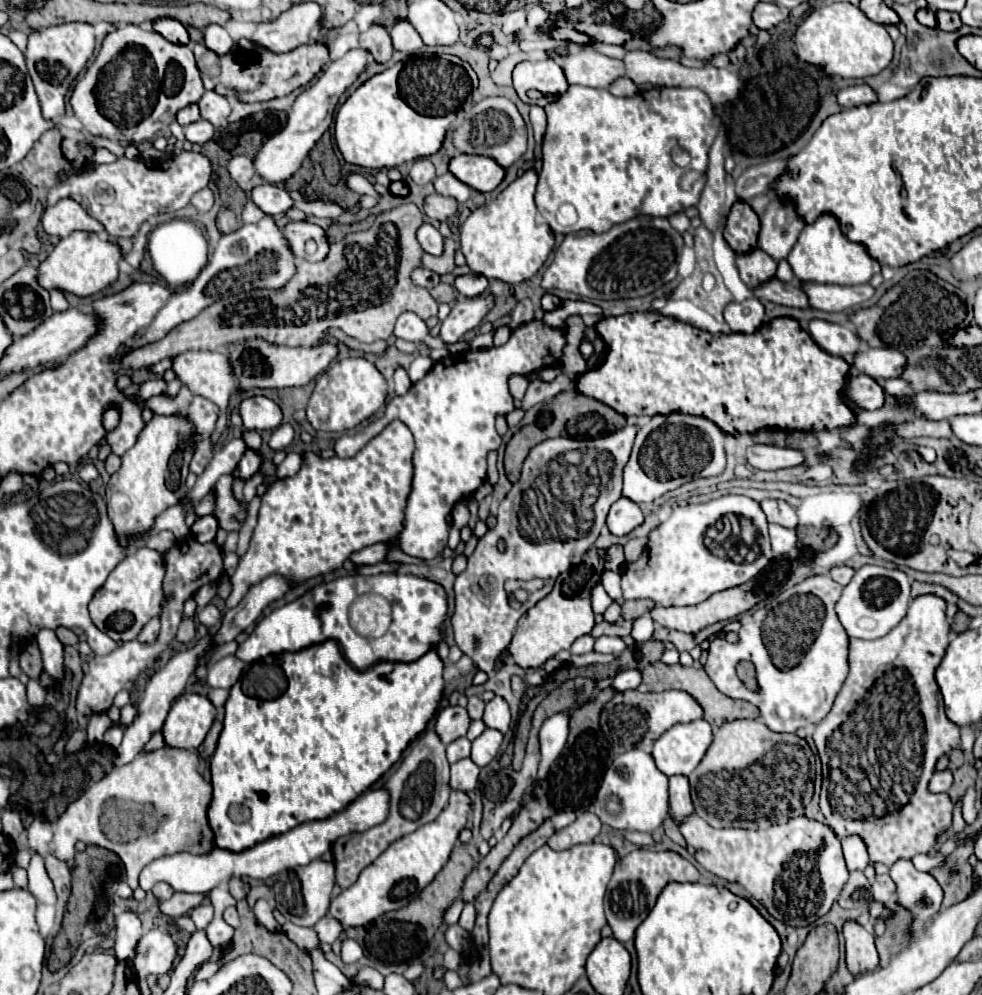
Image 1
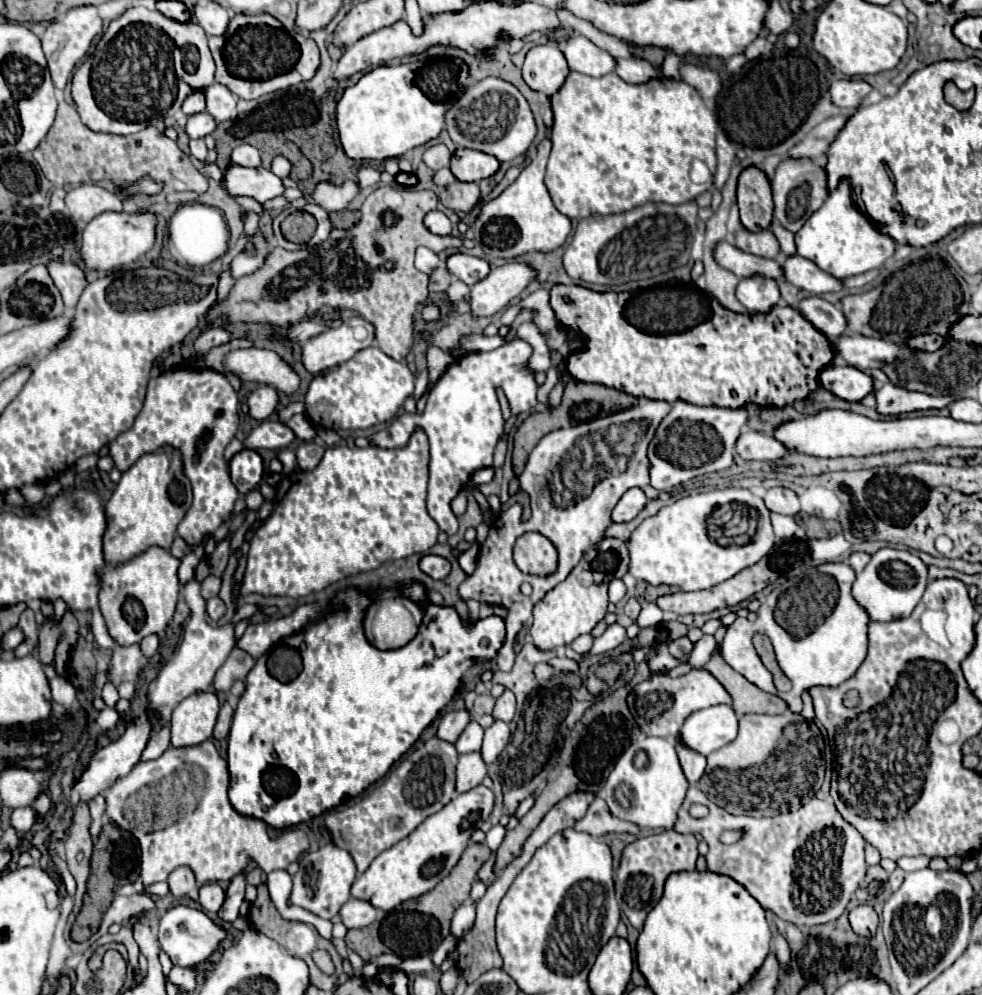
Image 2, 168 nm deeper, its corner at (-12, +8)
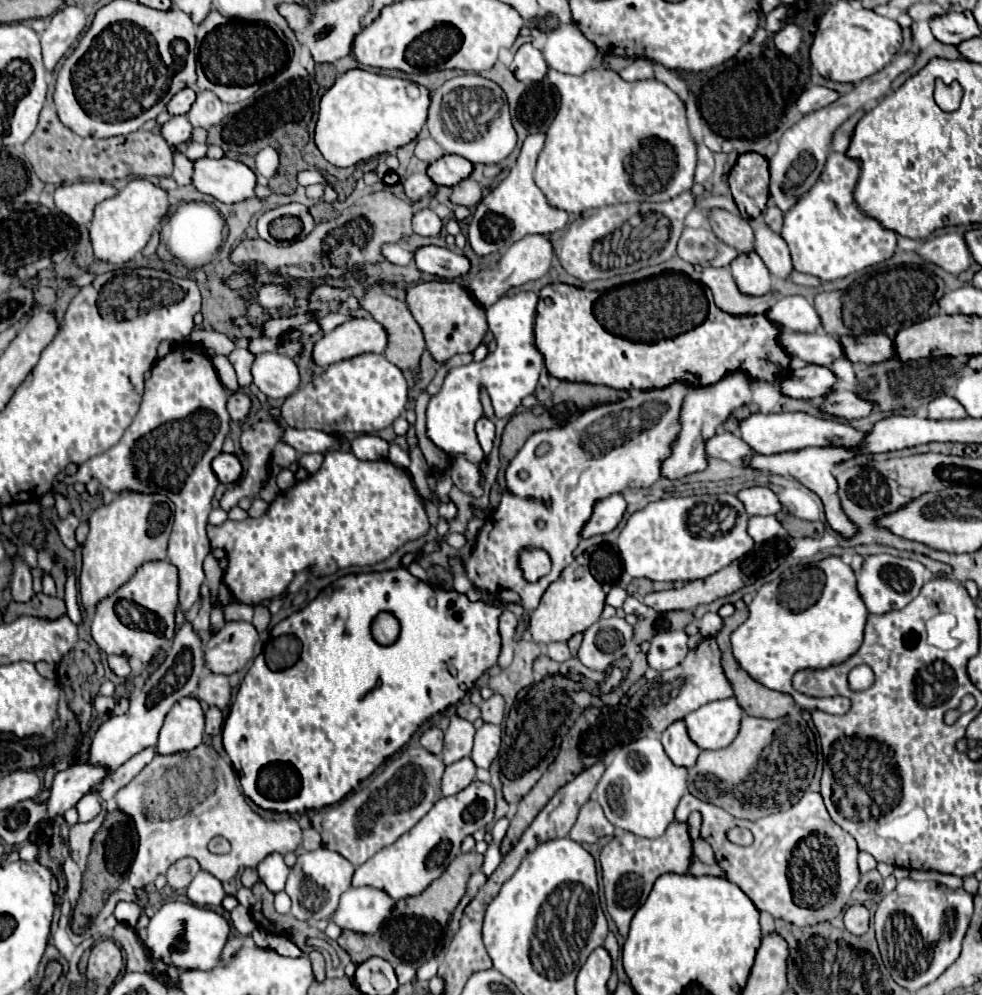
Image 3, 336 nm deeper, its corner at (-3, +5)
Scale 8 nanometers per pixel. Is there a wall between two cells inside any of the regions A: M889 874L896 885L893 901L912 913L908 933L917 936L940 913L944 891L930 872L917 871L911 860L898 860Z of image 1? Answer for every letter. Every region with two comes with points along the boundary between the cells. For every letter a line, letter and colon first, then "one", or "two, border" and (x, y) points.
A: one

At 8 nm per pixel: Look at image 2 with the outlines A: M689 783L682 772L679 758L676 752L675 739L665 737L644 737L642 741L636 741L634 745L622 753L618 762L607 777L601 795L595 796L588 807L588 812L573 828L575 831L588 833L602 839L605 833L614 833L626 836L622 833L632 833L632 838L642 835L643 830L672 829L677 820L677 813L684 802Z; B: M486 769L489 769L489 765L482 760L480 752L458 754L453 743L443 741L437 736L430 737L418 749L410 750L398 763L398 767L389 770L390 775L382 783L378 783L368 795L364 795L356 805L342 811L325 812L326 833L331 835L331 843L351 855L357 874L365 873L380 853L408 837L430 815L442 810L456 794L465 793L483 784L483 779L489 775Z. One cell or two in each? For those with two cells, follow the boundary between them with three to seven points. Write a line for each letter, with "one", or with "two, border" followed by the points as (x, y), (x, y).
A: two, border (601, 794), (613, 814), (623, 820), (634, 822), (643, 829)
B: two, border (459, 754), (454, 781), (454, 791), (456, 793)

